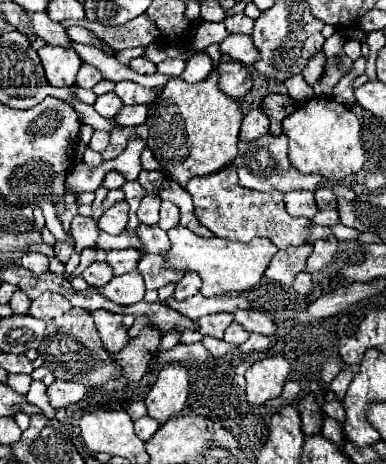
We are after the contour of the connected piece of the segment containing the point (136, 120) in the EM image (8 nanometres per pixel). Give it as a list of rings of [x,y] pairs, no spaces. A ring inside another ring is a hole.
[[[124,105],[120,113],[114,117],[118,127],[136,127],[146,121],[148,107],[146,105]]]

